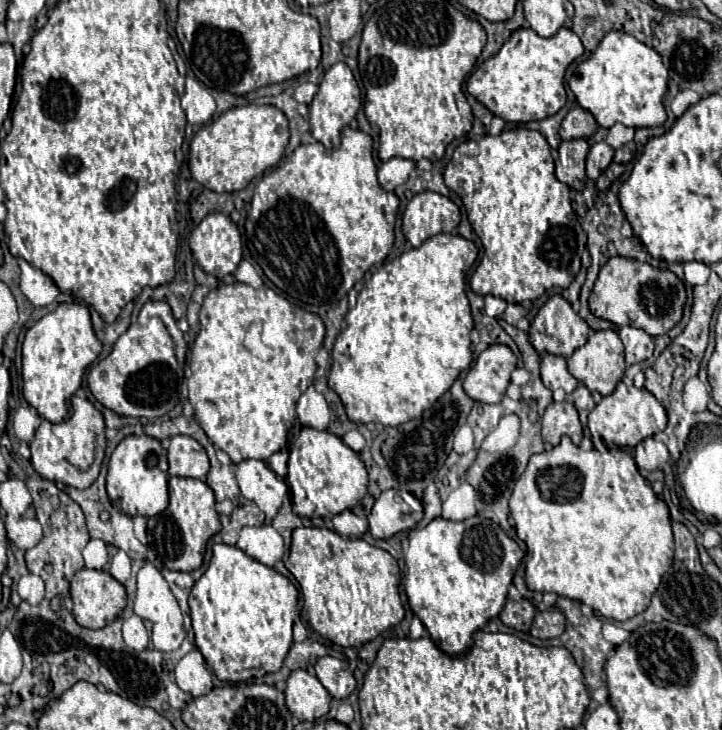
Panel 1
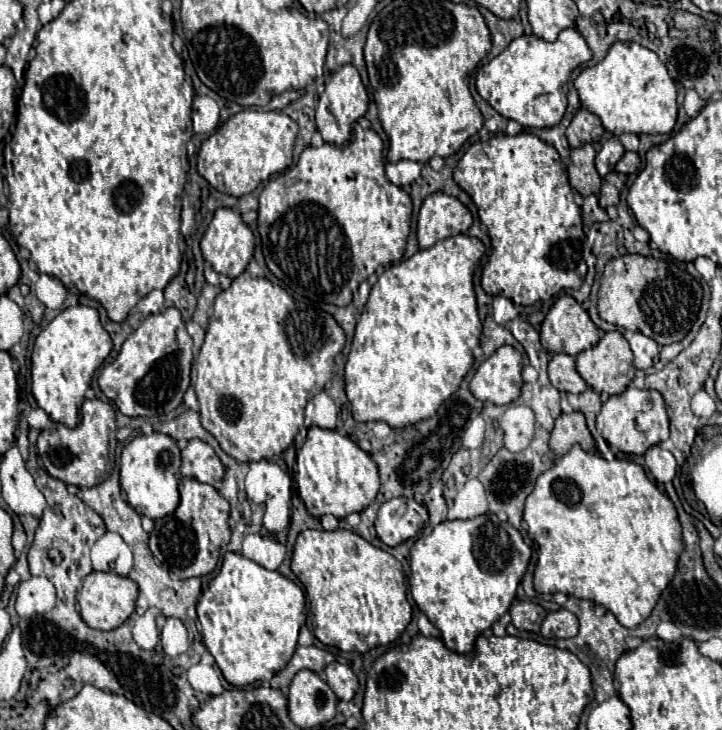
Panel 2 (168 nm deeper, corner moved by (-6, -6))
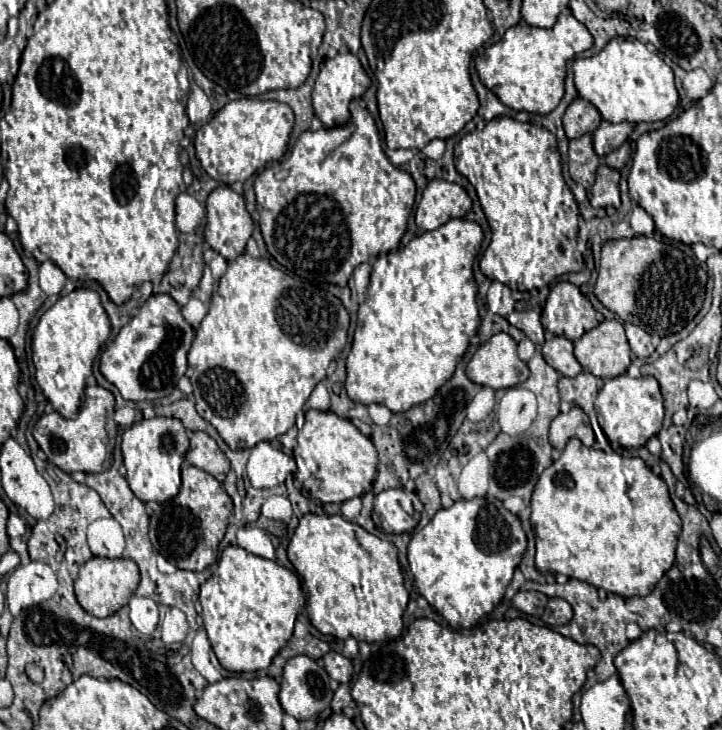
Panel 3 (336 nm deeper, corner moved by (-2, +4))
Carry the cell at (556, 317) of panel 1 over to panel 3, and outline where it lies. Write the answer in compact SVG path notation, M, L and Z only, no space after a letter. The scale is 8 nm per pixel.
M557 282L547 296L541 324L553 336L563 336L575 342L599 322L591 302L579 292L577 286L571 282Z

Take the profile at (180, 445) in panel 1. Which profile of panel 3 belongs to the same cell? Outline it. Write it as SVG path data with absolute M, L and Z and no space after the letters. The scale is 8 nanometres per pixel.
M193 432L185 460L189 464L205 470L207 474L215 476L219 482L223 482L225 474L229 472L229 460L219 450L215 440L211 436L207 436L205 432Z

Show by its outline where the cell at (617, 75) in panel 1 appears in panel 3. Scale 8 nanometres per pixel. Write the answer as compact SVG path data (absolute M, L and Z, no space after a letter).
M615 36L599 54L591 58L577 58L573 62L573 72L579 96L589 100L603 120L613 124L667 120L679 104L673 70L635 38Z

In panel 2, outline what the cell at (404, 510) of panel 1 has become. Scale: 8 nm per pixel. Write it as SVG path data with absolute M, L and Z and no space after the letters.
M393 498L381 504L375 530L381 542L387 546L397 546L413 536L417 536L429 522L427 508L409 498Z

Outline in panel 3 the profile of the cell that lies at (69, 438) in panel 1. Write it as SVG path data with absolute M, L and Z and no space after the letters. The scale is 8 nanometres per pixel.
M87 386L85 402L79 410L79 416L73 420L63 418L59 412L45 414L37 420L33 428L33 438L37 440L39 448L45 452L47 460L61 468L63 472L99 472L105 458L108 456L108 433L106 425L114 420L115 398L109 390L101 386Z

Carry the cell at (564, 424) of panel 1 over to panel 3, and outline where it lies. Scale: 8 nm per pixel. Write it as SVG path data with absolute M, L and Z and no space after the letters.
M573 406L567 414L561 412L555 416L555 420L551 422L551 430L549 430L549 442L553 448L563 450L567 440L573 436L579 438L585 446L593 446L593 442L595 442L589 418L577 406Z

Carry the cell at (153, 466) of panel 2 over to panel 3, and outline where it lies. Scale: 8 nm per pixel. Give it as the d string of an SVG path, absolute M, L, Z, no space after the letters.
M155 416L141 420L123 432L121 452L127 468L127 484L141 502L165 502L177 496L181 486L181 464L189 446L185 426L175 418Z

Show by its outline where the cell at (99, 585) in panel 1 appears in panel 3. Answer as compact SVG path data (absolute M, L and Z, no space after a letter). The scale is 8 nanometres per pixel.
M91 558L79 570L79 576L75 580L75 594L77 594L77 602L81 604L81 608L85 612L89 612L91 616L97 616L97 618L107 618L107 616L115 614L117 610L121 610L129 602L137 584L139 584L139 568L133 560Z

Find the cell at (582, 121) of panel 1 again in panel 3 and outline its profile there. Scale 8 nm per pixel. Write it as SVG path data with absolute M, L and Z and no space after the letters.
M575 98L563 114L563 128L565 128L565 134L569 140L595 132L601 122L603 122L603 118L601 118L599 110L583 98Z

